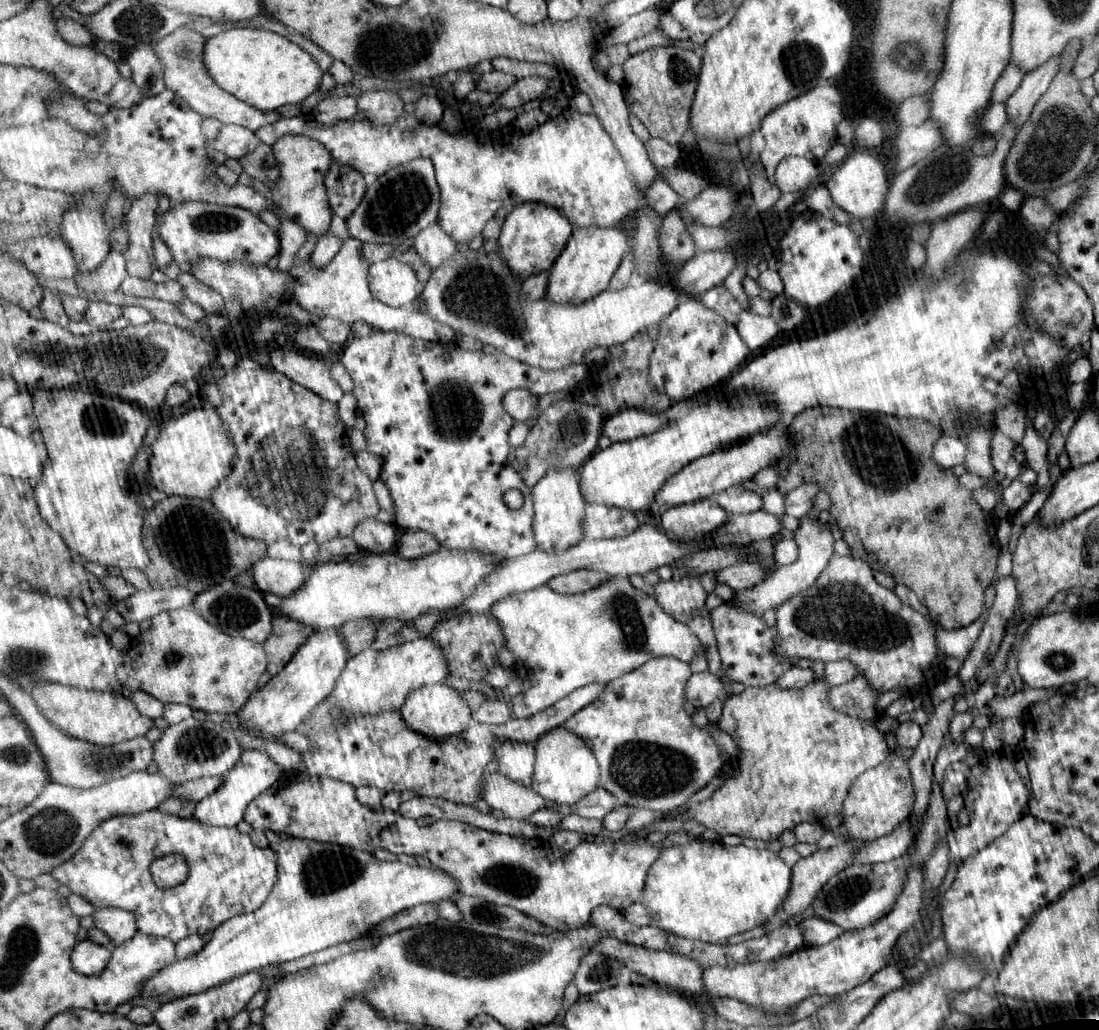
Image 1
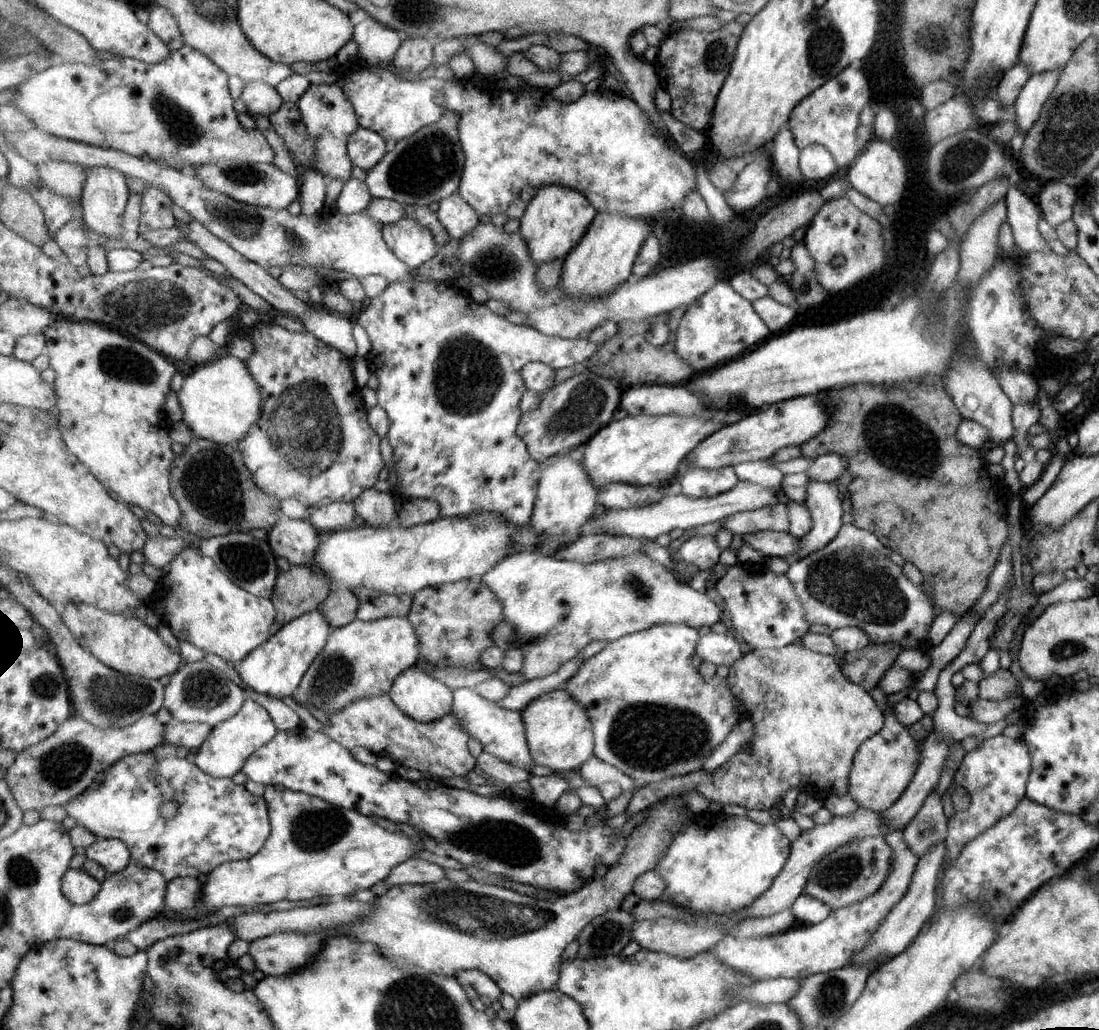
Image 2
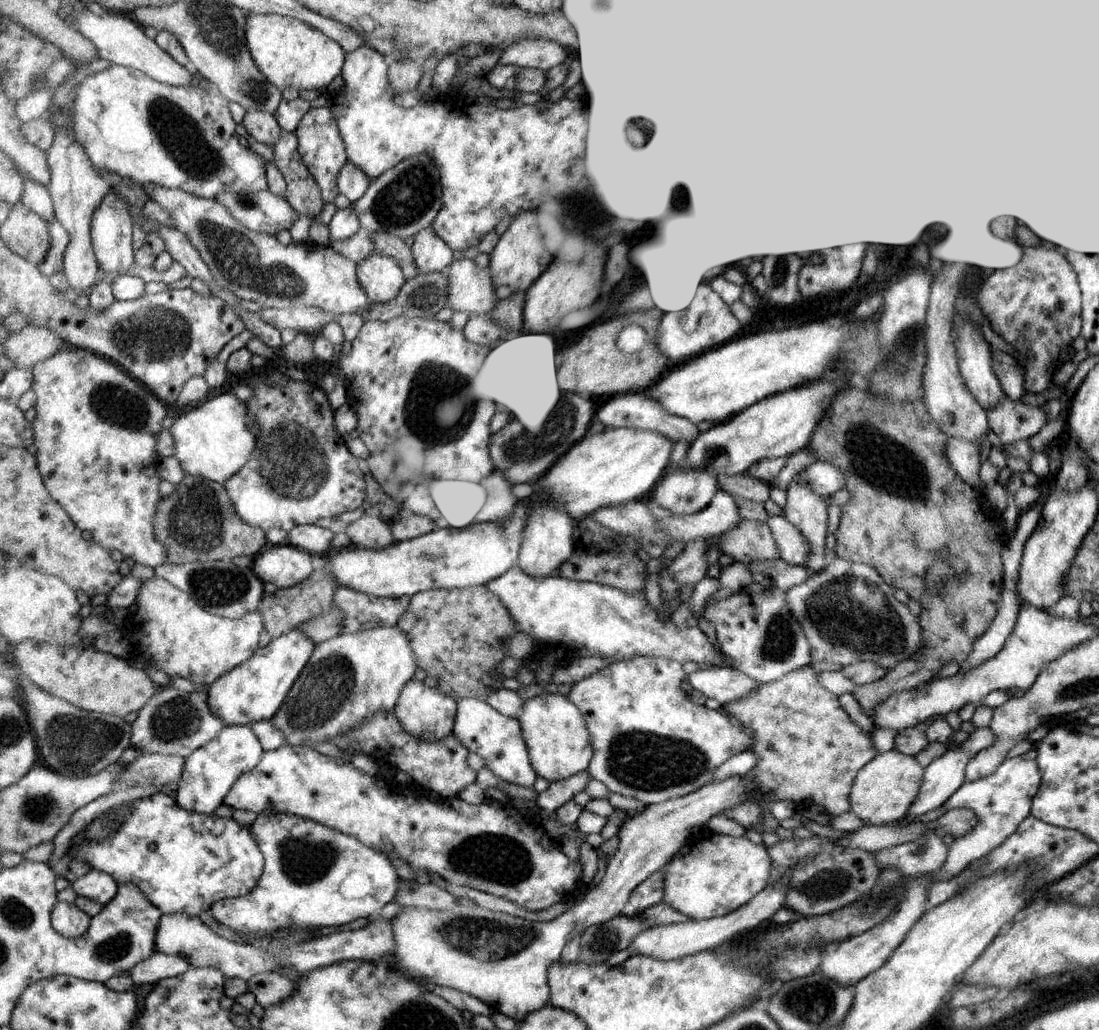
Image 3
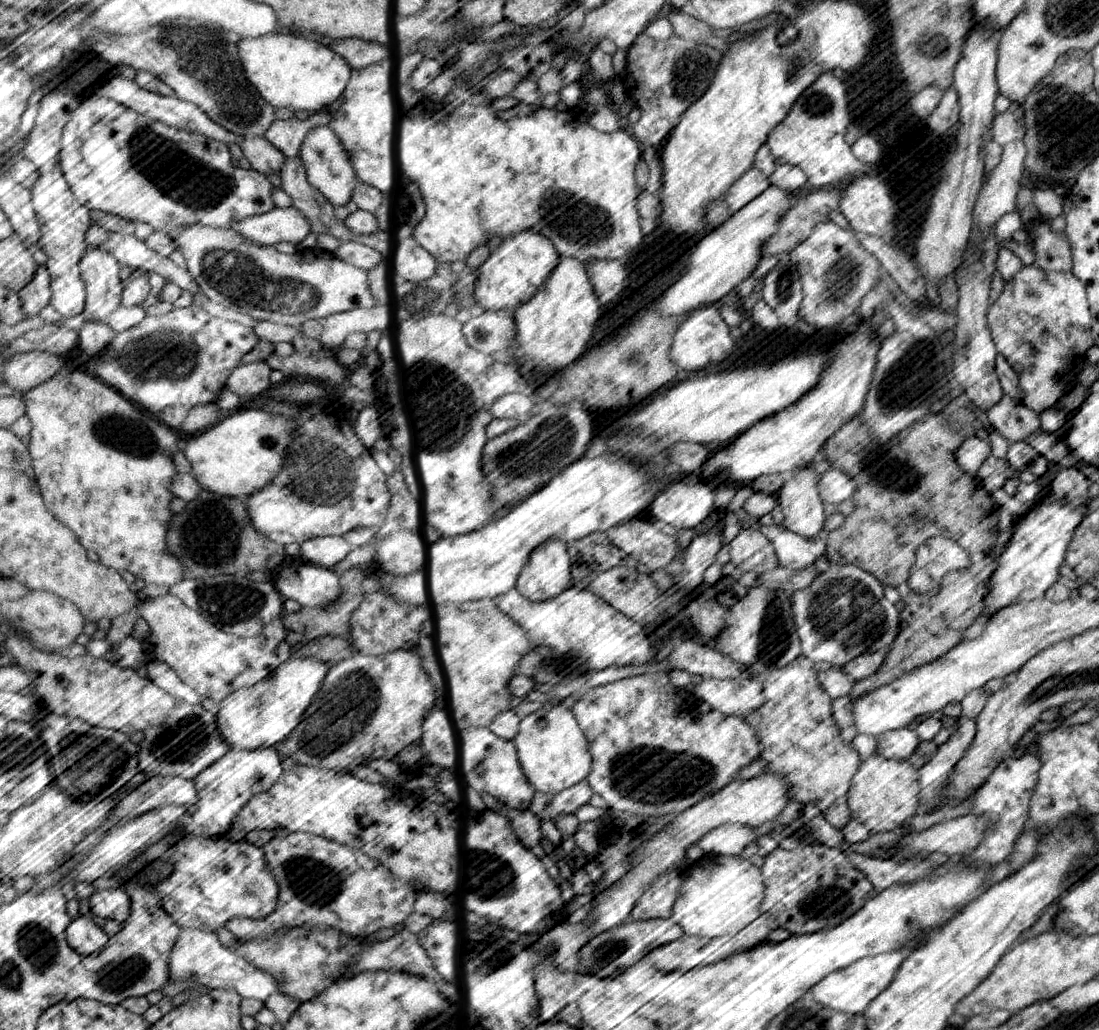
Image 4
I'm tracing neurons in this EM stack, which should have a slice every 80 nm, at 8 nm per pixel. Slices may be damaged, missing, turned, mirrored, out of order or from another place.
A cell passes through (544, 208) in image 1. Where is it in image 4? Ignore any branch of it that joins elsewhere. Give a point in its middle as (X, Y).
(517, 270)

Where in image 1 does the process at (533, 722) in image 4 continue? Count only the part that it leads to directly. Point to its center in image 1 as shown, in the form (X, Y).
(566, 772)

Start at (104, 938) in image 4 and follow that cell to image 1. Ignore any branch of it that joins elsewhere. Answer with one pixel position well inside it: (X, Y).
(90, 959)

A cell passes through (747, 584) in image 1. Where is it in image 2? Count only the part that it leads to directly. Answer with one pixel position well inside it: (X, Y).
(781, 545)

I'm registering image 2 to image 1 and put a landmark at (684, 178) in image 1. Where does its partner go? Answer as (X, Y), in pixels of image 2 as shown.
(711, 164)

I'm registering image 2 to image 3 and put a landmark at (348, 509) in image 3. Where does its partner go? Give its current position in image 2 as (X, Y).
(363, 483)

